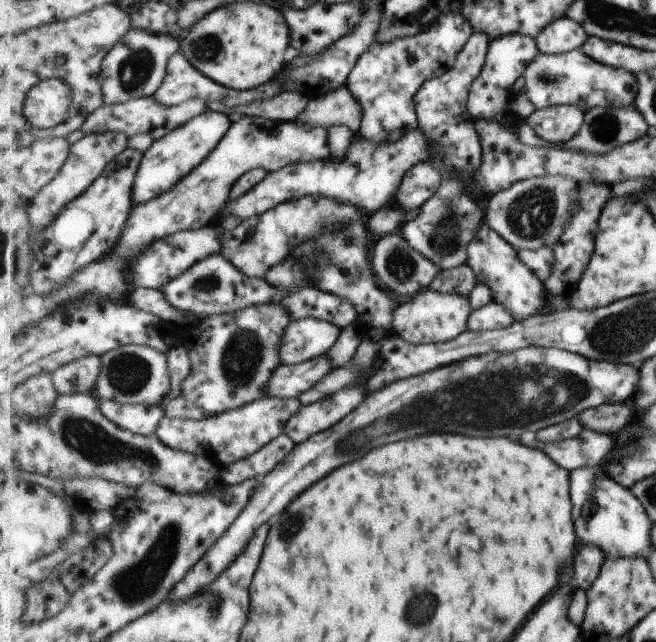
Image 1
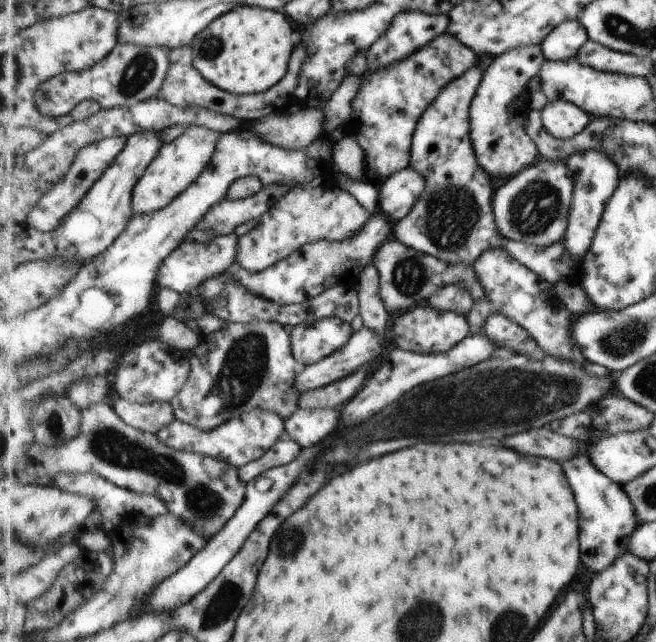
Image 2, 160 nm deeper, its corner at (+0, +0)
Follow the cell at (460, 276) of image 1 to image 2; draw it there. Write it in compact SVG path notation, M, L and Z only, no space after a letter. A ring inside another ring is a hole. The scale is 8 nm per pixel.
M449 285L440 288L431 299L427 306L438 311L453 311L460 315L467 316L474 305L473 295L462 285Z

